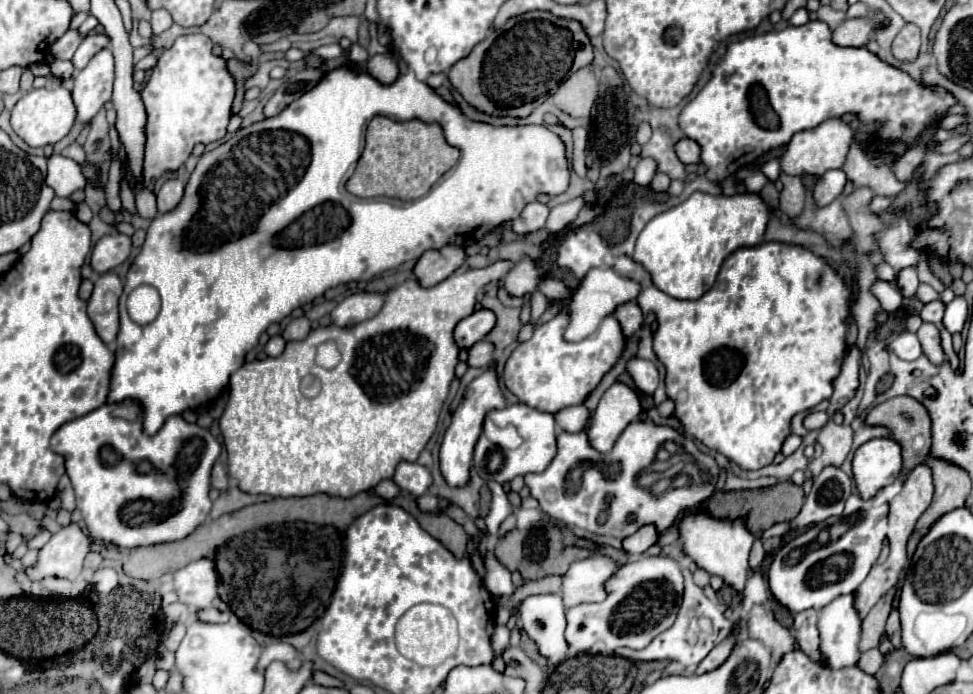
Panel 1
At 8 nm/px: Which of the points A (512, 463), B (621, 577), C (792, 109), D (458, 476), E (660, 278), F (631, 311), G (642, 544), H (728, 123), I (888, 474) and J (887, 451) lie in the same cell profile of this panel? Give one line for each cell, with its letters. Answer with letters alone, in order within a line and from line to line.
A
B
C H
D
E
F
G
I J

